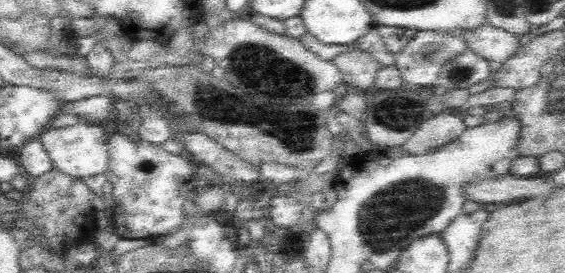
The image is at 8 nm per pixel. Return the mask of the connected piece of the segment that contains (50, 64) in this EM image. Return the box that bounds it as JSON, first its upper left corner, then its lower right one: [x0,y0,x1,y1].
[23,51,93,73]

